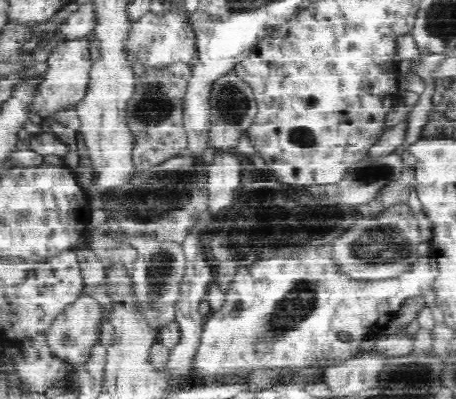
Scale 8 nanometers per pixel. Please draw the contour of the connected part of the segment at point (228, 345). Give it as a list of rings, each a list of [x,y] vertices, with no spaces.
[[[323,243],[323,245],[309,245],[307,249],[299,249],[299,251],[291,251],[287,255],[273,255],[269,259],[259,259],[255,261],[253,265],[249,267],[241,267],[235,281],[231,283],[231,289],[227,292],[227,303],[215,311],[212,311],[211,317],[206,318],[203,333],[201,335],[201,347],[197,351],[197,357],[195,357],[195,372],[193,382],[200,382],[203,376],[209,374],[224,374],[228,371],[248,372],[252,369],[259,368],[276,368],[279,366],[287,366],[287,368],[293,368],[295,371],[306,367],[306,365],[313,358],[322,358],[323,356],[331,356],[331,358],[337,358],[339,363],[349,359],[350,355],[359,349],[363,339],[368,337],[374,337],[377,334],[385,331],[388,323],[395,317],[397,310],[401,307],[401,304],[406,300],[406,297],[411,297],[415,294],[425,294],[428,291],[433,290],[433,283],[435,275],[437,275],[437,265],[435,261],[431,261],[429,257],[419,257],[405,273],[397,275],[397,277],[387,277],[387,279],[363,279],[355,278],[353,274],[345,273],[343,269],[344,265],[340,265],[340,261],[337,261],[337,255],[335,255],[335,247],[333,243]]]

